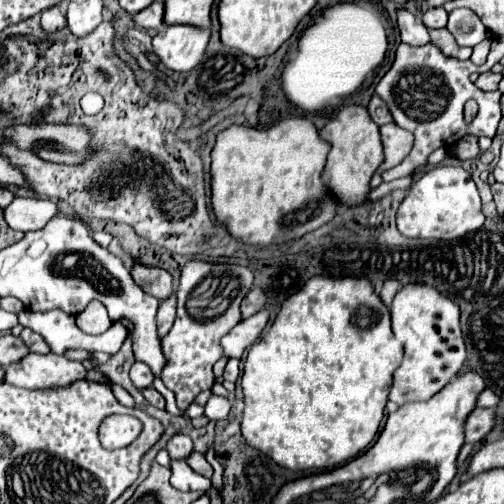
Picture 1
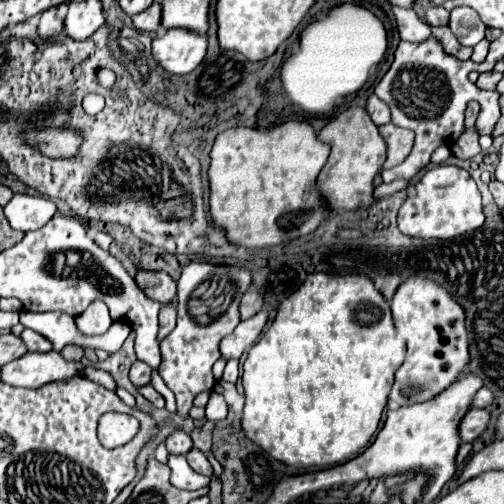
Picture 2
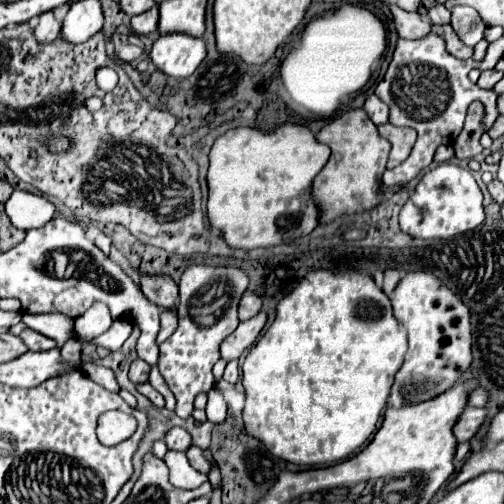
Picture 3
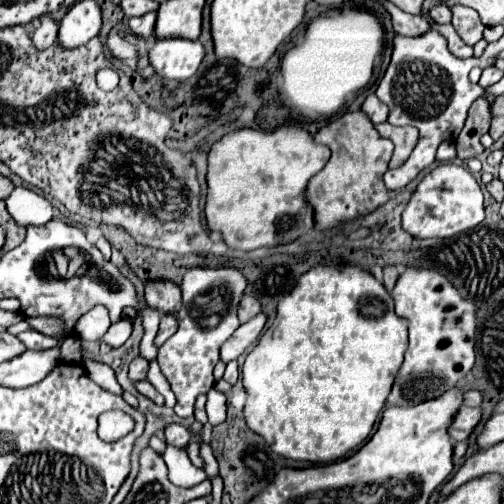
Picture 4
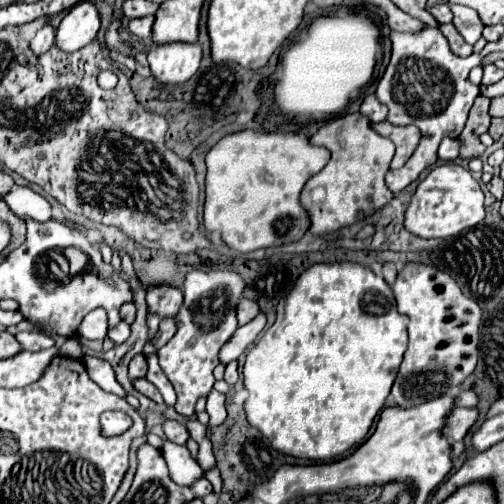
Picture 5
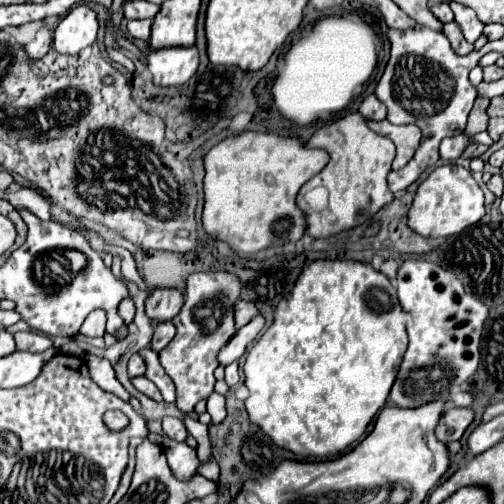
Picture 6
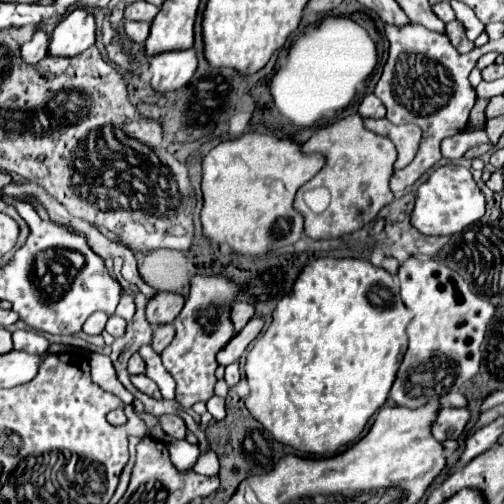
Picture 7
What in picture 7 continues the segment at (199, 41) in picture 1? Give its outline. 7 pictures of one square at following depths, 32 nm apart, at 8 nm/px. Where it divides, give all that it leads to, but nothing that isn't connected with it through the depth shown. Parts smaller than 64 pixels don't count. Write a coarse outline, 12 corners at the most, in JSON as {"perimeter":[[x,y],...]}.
{"perimeter":[[194,48],[150,56],[152,88],[182,88],[196,72]]}

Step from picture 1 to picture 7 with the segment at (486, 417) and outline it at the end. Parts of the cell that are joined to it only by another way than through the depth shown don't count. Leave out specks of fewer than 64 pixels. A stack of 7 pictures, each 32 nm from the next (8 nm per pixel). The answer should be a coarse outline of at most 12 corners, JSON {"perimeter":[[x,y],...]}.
{"perimeter":[[442,408],[432,434],[458,440],[470,420],[468,408]]}

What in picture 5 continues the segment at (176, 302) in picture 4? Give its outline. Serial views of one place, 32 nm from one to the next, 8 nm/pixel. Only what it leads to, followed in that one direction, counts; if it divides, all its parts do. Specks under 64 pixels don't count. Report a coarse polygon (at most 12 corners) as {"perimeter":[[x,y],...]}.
{"perimeter":[[150,286],[148,312],[162,318],[176,316],[182,290],[176,286]]}

